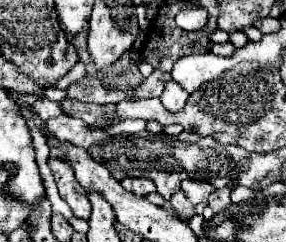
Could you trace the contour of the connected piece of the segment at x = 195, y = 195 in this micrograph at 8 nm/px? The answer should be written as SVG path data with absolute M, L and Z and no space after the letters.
M183 180L181 182L181 188L183 188L183 192L187 194L187 198L193 204L207 202L207 196L215 190L213 184L209 184L209 182L197 182L197 180Z

